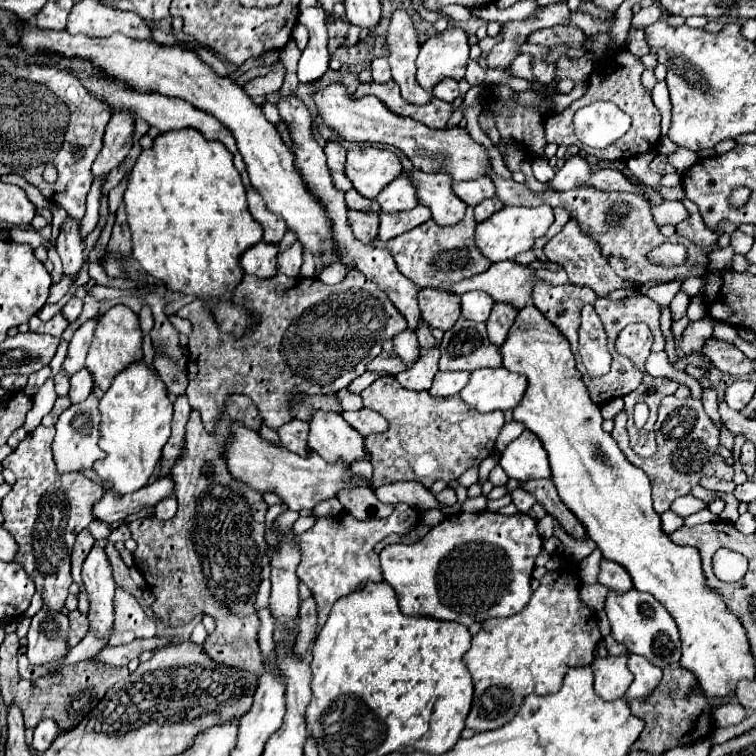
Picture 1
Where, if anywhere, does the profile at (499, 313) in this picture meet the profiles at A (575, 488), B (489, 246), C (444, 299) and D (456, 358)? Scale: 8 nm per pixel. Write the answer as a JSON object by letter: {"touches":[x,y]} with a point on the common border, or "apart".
{"A":{"touches":[510,329]},"B":"apart","C":"apart","D":{"touches":[489,338]}}

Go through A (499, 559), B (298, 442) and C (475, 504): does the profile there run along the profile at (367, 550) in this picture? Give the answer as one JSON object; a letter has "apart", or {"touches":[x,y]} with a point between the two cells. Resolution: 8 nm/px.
{"A":{"touches":[381,568]},"B":"apart","C":"apart"}

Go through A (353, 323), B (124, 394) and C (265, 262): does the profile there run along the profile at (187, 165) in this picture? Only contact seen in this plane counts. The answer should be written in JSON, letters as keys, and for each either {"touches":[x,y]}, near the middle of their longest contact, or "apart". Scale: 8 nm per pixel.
{"A":{"touches":[235,303]},"B":"apart","C":{"touches":[242,255]}}

